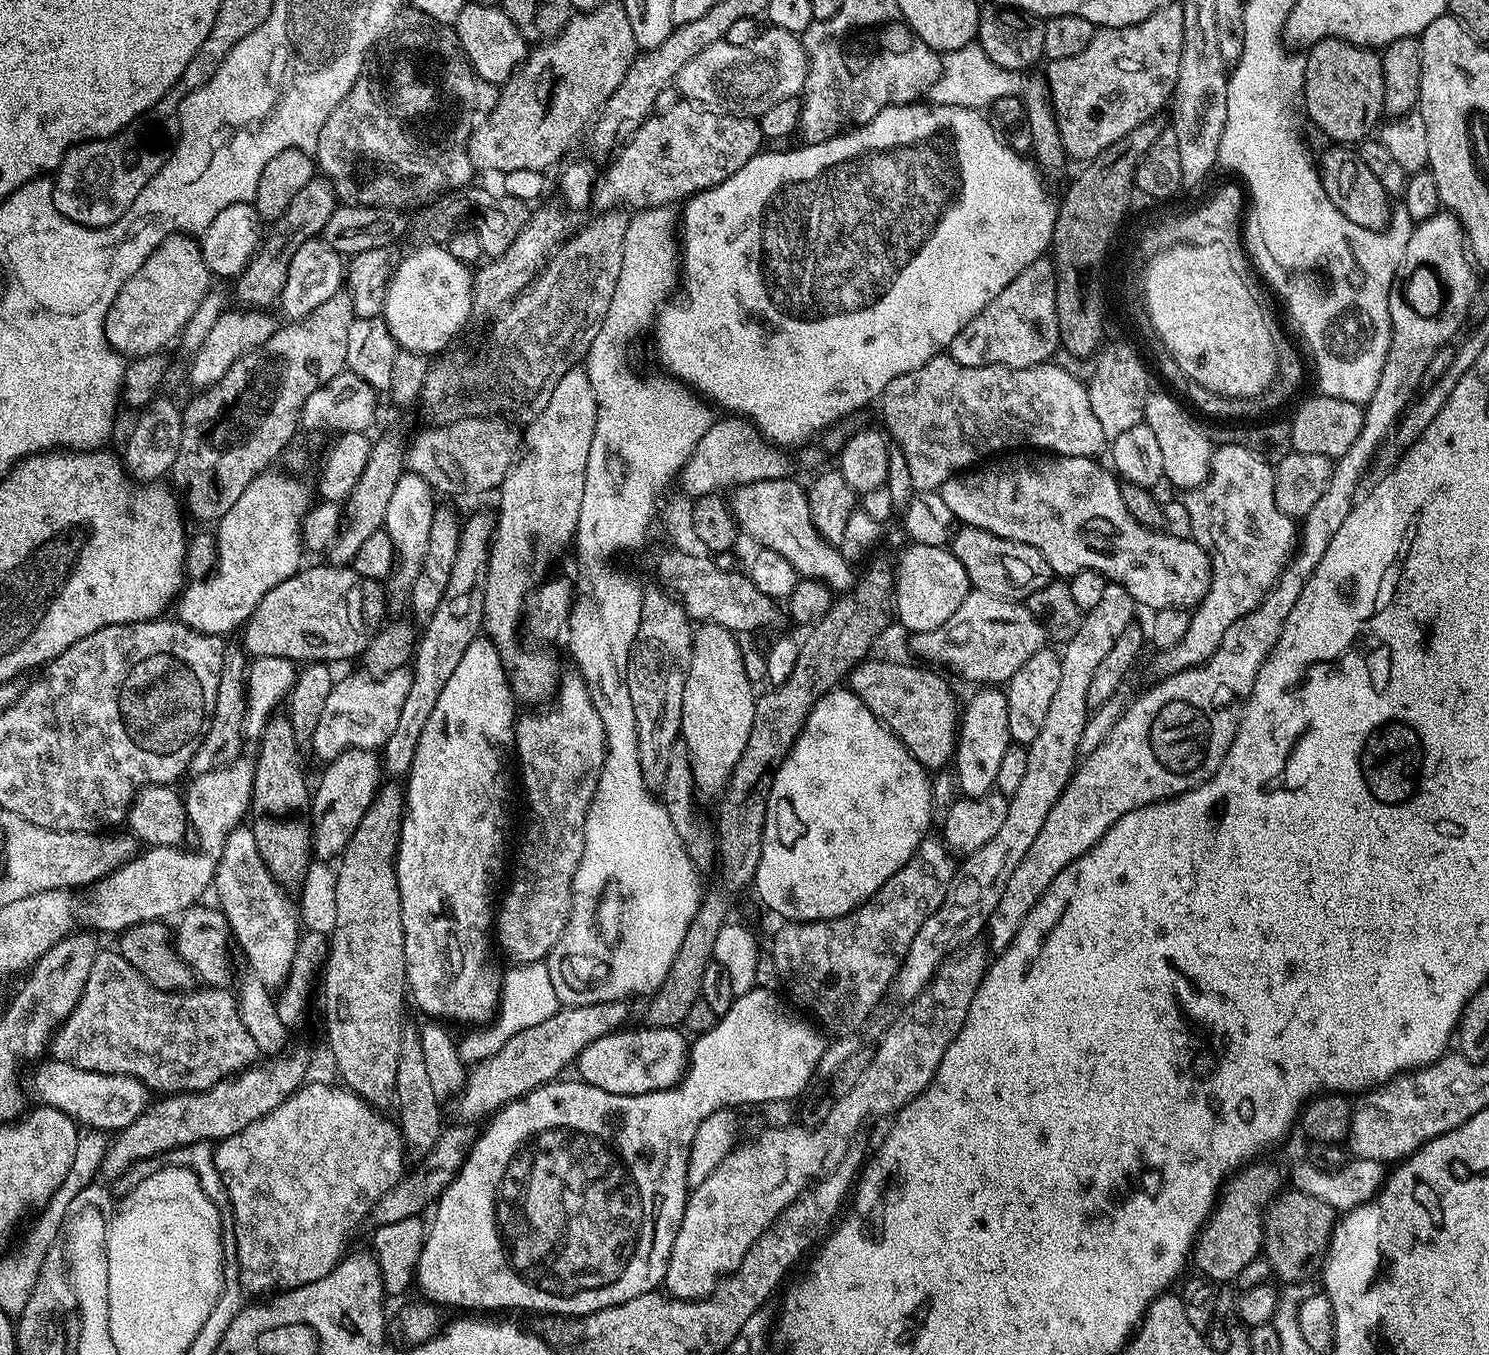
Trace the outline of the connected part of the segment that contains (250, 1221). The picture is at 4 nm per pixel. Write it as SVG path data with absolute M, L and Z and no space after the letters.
M304 1082L292 1094L286 1098L274 1110L270 1110L264 1117L251 1122L240 1133L232 1137L226 1137L215 1145L216 1160L214 1167L216 1173L220 1175L220 1183L226 1193L226 1200L232 1203L232 1232L236 1245L237 1262L240 1264L240 1285L245 1293L268 1292L273 1290L287 1290L290 1288L301 1288L303 1284L309 1284L315 1280L320 1280L324 1276L330 1275L333 1268L340 1263L345 1255L344 1243L348 1240L352 1228L359 1226L363 1220L369 1219L373 1206L402 1179L406 1173L405 1146L401 1140L399 1127L390 1119L383 1120L381 1113L367 1104L361 1096L355 1092L348 1091L343 1086L335 1083Z

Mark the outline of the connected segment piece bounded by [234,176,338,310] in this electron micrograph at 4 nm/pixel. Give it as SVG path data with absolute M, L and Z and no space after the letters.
M317 176L298 192L279 219L271 223L269 236L261 243L256 255L249 260L244 271L235 279L236 300L244 310L266 310L270 304L275 305L285 288L286 274L293 254L308 240L315 239L323 233L338 201L332 185L322 176Z

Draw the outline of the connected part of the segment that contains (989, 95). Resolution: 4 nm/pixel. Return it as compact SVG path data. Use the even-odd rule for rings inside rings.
M973 42L958 50L943 53L940 61L940 77L928 91L927 99L932 104L942 106L988 110L994 102L998 102L998 98L1020 96L1025 83L1025 73L1006 70L998 66L998 62L990 62L990 58L986 58L986 50L982 50L979 43Z

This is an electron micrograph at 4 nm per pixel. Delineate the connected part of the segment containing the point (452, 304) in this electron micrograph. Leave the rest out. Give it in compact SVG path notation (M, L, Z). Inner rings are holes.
M422 244L418 248L395 265L382 319L403 351L431 356L442 351L471 319L473 273L443 245Z

